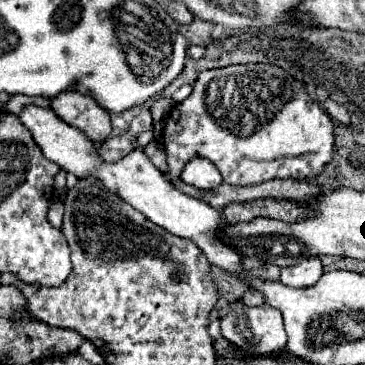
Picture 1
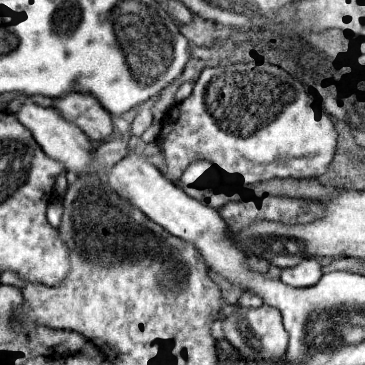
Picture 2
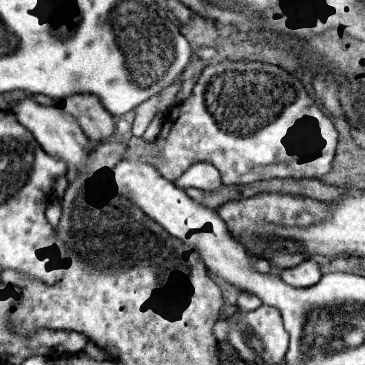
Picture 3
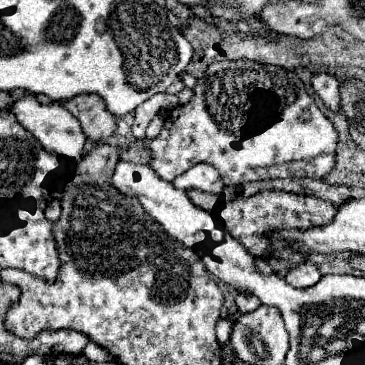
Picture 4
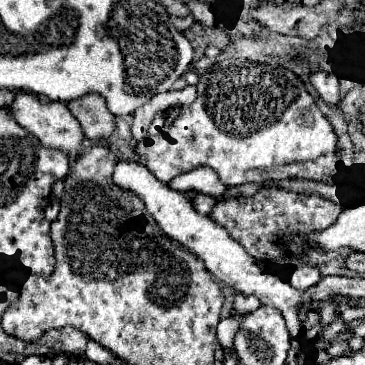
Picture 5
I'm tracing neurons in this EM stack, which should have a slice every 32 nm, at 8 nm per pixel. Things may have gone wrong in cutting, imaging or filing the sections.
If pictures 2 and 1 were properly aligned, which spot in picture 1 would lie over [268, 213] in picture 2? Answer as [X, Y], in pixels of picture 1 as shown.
[268, 213]

